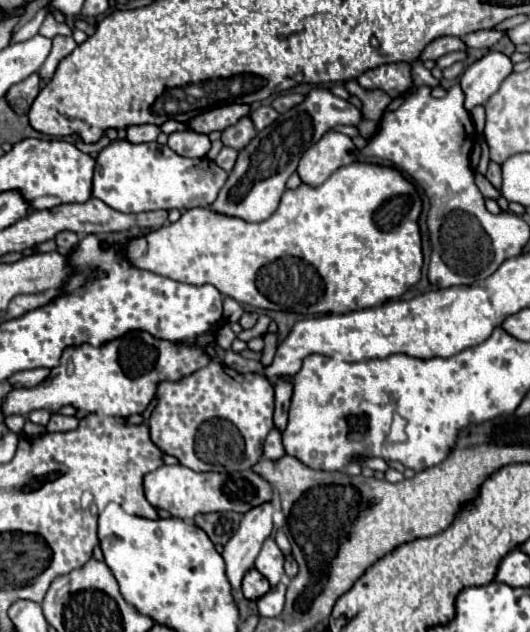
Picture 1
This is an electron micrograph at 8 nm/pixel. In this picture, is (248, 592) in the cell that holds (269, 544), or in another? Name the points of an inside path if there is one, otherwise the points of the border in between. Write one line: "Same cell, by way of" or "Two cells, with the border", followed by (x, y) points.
Two cells, with the border (254, 567), (270, 582), (270, 585), (273, 588)

